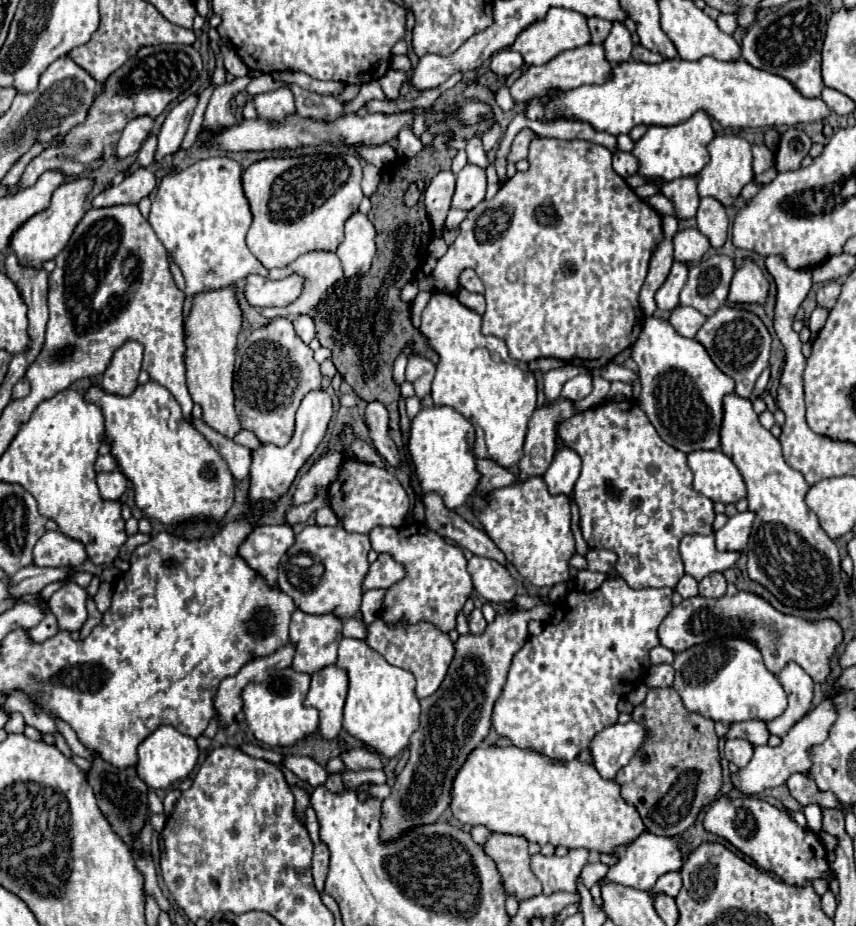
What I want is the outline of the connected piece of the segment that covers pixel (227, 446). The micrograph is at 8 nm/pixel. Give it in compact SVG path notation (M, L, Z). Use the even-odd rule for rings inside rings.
M194 420L198 432L220 452L220 456L226 460L228 470L234 478L234 482L242 482L250 474L250 464L252 464L252 452L240 444L234 444L234 440L220 436L212 428L208 428L202 420Z

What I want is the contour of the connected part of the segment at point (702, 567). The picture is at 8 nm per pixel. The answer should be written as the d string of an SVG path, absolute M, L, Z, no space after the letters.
M692 534L680 540L680 554L686 574L702 580L712 572L724 572L736 564L740 552L720 552L714 546L714 534Z

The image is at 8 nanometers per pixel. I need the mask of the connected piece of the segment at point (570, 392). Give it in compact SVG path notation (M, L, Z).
M588 372L574 376L562 388L562 396L568 400L574 400L574 402L586 398L590 392L592 392L592 374L588 374Z

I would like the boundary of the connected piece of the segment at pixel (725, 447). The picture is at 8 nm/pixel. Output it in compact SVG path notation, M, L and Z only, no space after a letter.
M730 394L724 398L724 422L720 432L722 452L740 470L748 488L748 510L756 512L750 542L746 548L748 576L772 592L784 606L818 610L834 602L840 584L840 558L836 544L820 528L804 502L808 484L784 458L778 438L760 422L750 400Z

